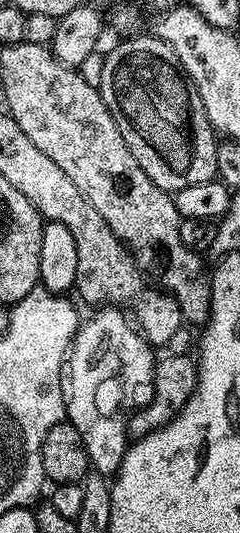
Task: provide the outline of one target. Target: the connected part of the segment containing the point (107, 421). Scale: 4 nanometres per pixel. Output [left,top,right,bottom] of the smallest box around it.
[65,307,157,475]

